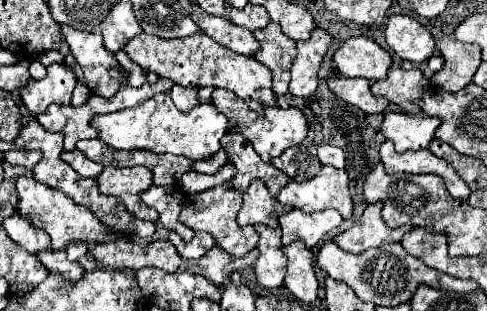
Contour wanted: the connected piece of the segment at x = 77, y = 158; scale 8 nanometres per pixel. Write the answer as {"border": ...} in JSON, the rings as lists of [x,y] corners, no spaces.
{"border":[[[75,149],[75,151],[69,151],[69,153],[61,153],[61,159],[65,161],[65,163],[69,163],[79,175],[83,175],[83,177],[91,177],[91,179],[95,179],[101,171],[103,171],[103,165],[99,165],[99,163],[95,163],[95,161],[91,161],[91,159],[87,159],[79,149]]]}

